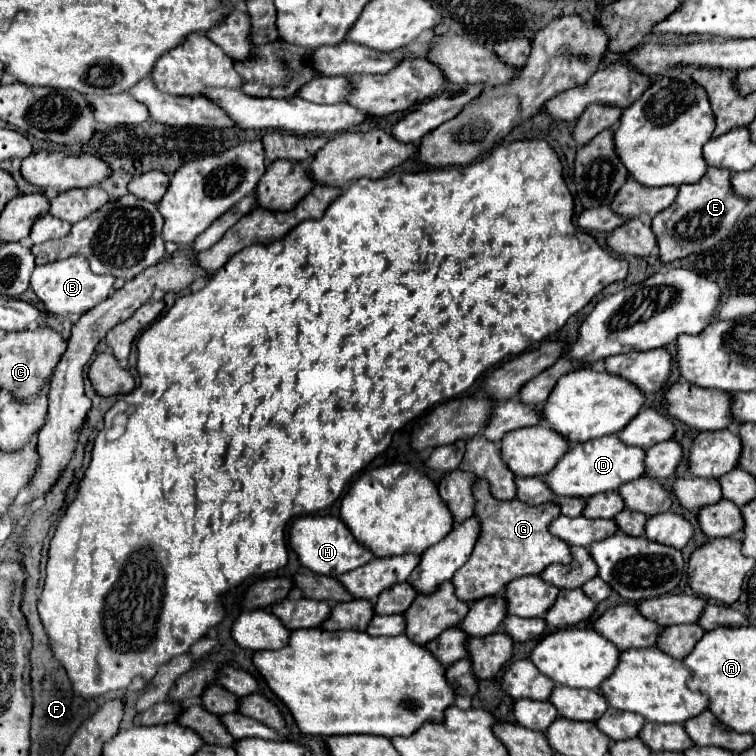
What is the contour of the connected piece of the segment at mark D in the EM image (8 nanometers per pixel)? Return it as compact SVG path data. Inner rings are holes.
M602 436L596 440L588 440L584 444L576 444L570 448L556 468L544 476L546 484L558 494L558 496L580 496L580 498L590 498L600 492L608 490L618 490L622 484L632 482L640 478L646 472L644 466L644 456L646 452L638 446L626 446L618 436Z

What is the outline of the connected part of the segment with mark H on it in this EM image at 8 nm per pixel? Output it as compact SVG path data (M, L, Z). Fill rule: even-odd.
M300 516L290 528L290 544L302 566L324 576L342 576L374 558L374 554L360 544L348 526L336 516Z

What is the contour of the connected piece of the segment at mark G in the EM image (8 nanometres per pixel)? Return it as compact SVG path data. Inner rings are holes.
M476 480L476 516L482 522L480 538L470 554L468 562L454 574L452 582L456 586L456 596L464 602L476 602L484 596L494 596L520 576L540 574L546 566L560 562L570 564L570 546L552 536L548 526L560 516L560 506L554 502L544 502L538 506L528 506L520 500L502 502L490 494L490 484L486 480Z

